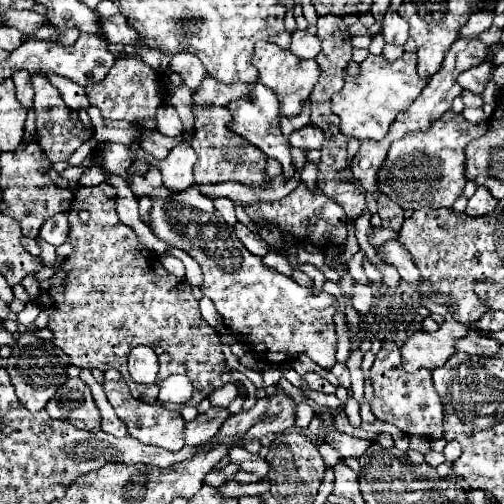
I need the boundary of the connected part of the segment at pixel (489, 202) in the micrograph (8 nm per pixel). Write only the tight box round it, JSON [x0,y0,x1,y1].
[465,186,497,216]

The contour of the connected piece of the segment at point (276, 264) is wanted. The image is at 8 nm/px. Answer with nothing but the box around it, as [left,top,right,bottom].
[263,250,293,276]

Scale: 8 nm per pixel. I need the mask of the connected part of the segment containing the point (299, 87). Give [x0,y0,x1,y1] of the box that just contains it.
[253,42,319,118]

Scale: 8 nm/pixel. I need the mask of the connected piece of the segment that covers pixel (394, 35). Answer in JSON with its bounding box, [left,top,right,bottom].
[383,8,409,46]

